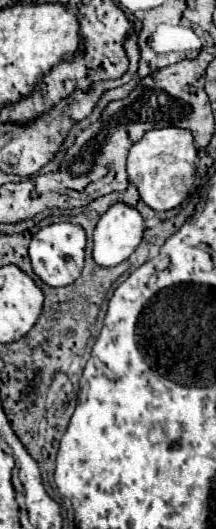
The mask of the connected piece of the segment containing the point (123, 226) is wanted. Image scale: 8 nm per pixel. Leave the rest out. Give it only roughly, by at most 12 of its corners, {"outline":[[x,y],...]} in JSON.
{"outline":[[112,205],[94,229],[100,267],[126,261],[142,241],[142,215]]}

